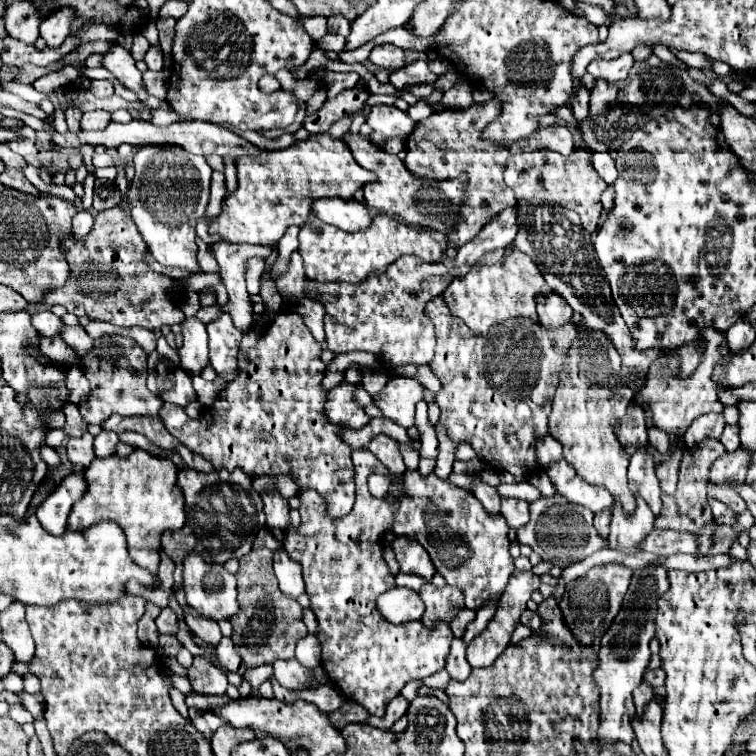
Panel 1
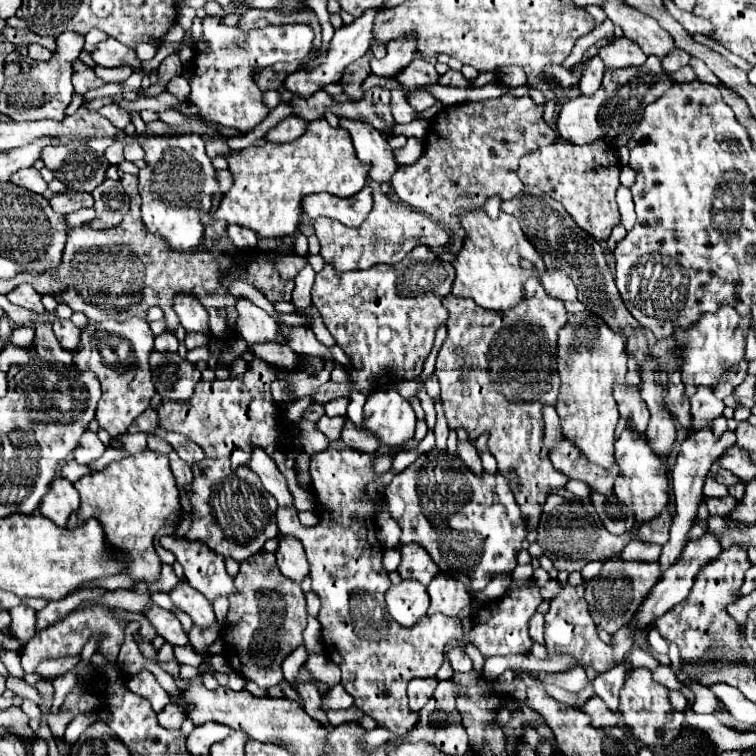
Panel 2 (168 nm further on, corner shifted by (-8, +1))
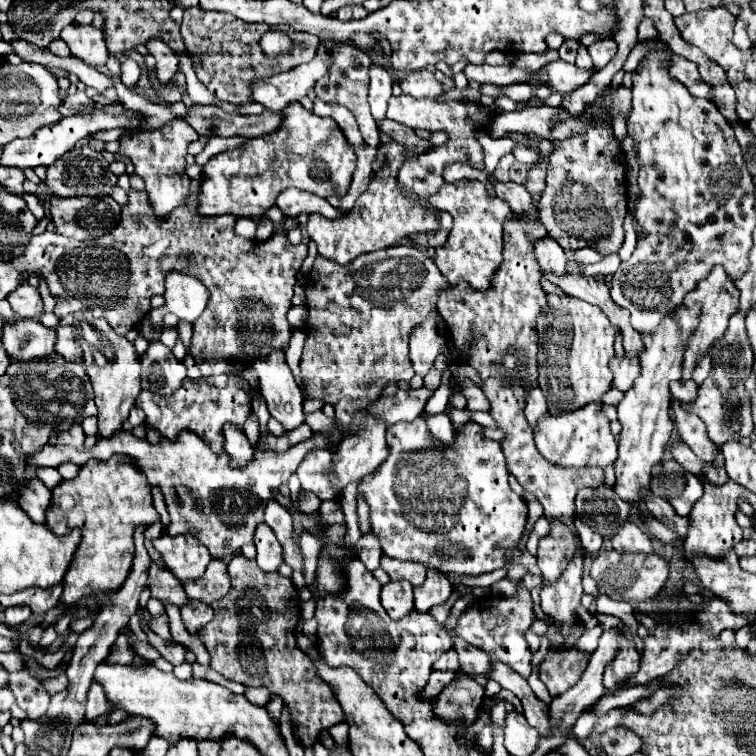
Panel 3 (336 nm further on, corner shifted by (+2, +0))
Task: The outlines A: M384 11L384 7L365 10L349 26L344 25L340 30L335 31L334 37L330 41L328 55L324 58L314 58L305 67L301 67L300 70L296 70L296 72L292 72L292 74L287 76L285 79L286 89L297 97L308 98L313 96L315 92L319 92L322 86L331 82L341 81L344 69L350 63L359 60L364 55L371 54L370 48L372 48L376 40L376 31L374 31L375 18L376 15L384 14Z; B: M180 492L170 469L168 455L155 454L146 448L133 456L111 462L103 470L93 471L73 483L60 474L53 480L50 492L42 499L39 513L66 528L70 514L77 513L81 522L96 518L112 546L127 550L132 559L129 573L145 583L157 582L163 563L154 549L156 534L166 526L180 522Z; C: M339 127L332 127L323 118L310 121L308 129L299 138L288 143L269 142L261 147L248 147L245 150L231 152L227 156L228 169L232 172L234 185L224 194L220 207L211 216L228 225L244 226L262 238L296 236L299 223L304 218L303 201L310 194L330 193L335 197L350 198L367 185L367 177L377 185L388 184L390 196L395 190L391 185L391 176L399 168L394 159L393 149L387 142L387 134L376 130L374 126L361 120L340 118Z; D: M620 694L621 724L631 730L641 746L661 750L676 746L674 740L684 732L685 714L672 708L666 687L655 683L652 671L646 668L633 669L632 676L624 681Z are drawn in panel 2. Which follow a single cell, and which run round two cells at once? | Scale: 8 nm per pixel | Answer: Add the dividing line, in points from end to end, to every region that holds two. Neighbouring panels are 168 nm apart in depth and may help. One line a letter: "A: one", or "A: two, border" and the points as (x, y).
A: one
B: two, border (74, 483), (73, 485), (79, 494), (77, 512)
C: two, border (339, 127), (341, 126), (349, 134), (355, 155), (370, 166), (369, 176)
D: one

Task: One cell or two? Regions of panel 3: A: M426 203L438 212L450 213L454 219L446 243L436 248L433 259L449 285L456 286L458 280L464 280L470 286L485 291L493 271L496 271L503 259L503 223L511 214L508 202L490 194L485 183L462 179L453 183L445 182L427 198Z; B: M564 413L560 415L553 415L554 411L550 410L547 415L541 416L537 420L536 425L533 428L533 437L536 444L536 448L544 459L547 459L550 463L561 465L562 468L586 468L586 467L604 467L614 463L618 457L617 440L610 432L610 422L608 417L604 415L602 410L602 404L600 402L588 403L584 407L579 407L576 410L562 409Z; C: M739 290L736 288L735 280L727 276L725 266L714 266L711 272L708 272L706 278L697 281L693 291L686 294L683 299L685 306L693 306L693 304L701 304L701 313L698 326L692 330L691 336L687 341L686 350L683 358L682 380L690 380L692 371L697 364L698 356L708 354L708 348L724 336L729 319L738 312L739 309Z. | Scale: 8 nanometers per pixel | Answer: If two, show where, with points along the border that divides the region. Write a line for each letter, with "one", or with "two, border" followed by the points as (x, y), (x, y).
A: one
B: one
C: one

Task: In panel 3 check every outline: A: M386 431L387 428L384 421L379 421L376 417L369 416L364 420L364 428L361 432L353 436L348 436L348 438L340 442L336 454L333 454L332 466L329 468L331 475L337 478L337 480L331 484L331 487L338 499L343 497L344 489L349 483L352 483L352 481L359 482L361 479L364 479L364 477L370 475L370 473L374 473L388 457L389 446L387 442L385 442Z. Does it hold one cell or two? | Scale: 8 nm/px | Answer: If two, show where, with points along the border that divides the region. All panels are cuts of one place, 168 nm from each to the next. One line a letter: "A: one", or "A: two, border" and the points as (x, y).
A: one

